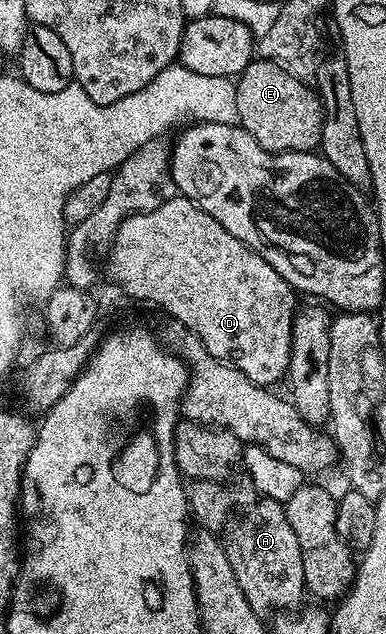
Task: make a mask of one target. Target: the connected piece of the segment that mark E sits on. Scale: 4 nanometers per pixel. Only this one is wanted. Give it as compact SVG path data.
M254 58L236 80L238 124L269 152L308 152L322 143L322 98L273 59Z

